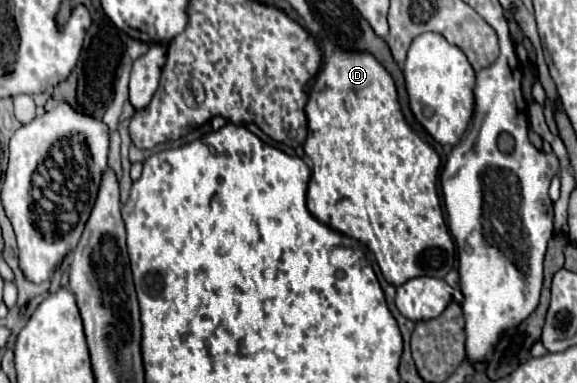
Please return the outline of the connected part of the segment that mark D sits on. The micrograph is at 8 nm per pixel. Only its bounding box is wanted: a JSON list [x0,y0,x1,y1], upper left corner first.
[304,49,456,287]

